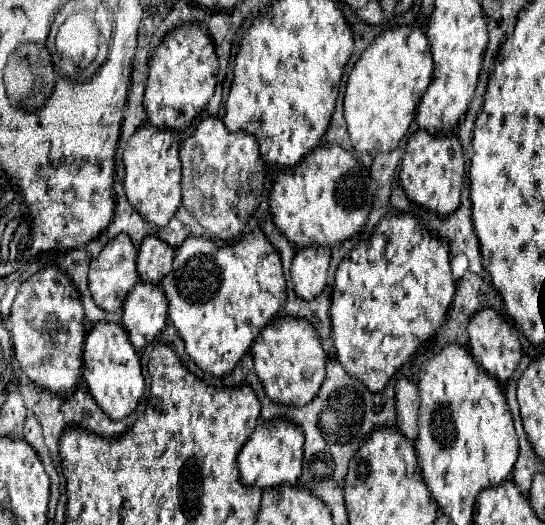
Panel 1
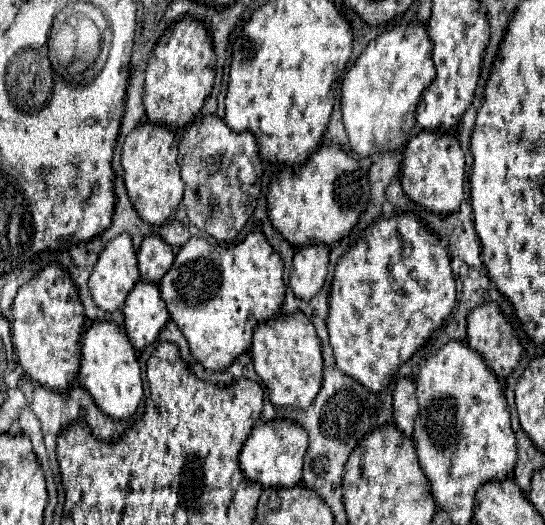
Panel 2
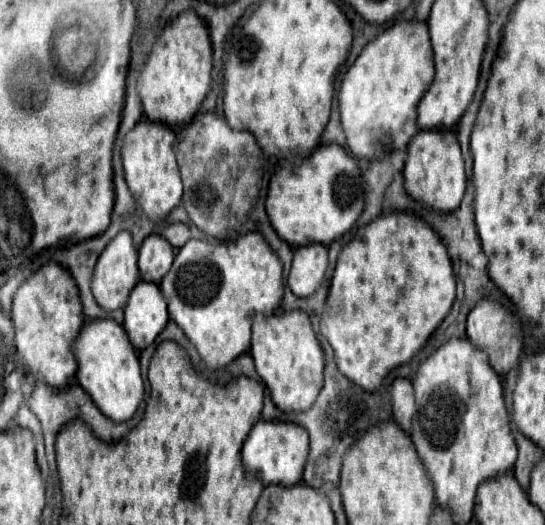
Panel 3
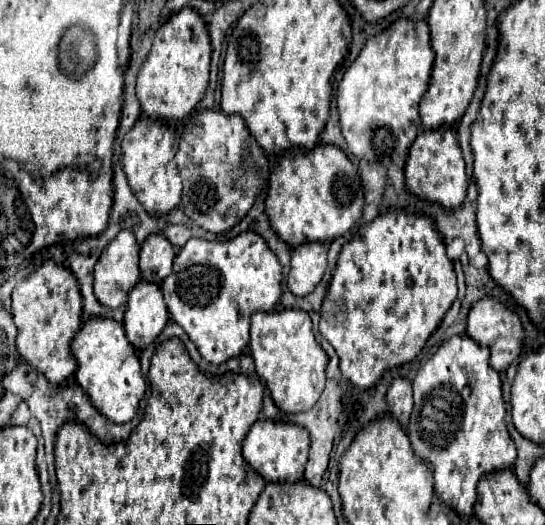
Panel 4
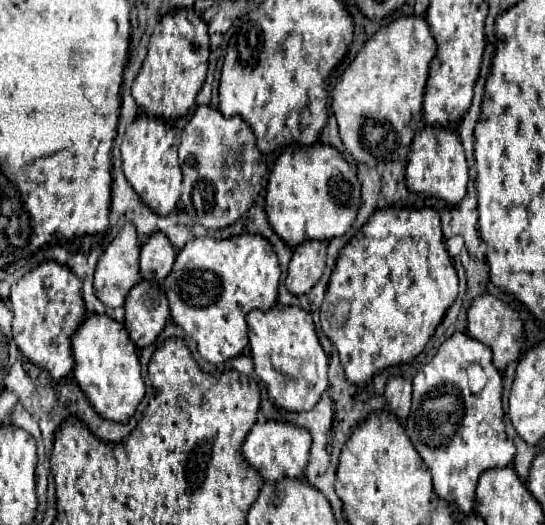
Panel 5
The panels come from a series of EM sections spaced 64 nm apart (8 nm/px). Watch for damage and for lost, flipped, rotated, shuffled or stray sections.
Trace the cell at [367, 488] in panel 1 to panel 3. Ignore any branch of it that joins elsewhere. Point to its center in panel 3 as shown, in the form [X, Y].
[387, 493]

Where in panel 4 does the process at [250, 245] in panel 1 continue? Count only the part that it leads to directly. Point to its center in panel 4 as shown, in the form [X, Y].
[216, 285]

